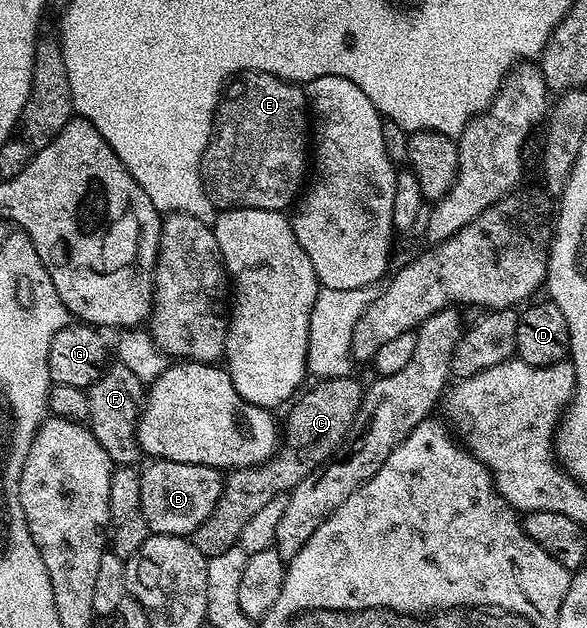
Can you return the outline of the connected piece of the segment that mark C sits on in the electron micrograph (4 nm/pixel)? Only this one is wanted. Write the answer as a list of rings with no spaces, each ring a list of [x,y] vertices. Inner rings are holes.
[[[345,375],[335,379],[319,379],[313,385],[315,387],[307,386],[297,396],[293,404],[295,407],[287,413],[286,423],[284,419],[284,438],[274,456],[258,467],[239,467],[225,476],[222,496],[220,501],[216,501],[216,509],[204,521],[204,525],[194,530],[192,536],[196,549],[200,549],[200,553],[207,559],[239,546],[244,525],[268,501],[293,491],[296,485],[300,485],[300,481],[304,481],[304,477],[308,477],[308,473],[315,471],[342,446],[362,404],[363,384]]]

